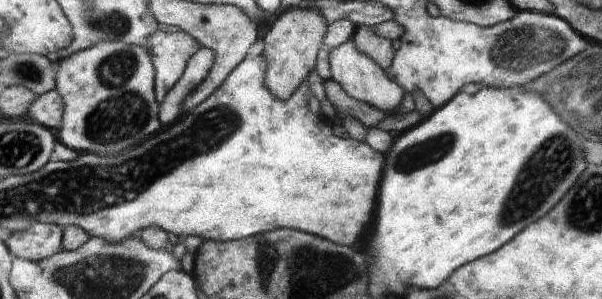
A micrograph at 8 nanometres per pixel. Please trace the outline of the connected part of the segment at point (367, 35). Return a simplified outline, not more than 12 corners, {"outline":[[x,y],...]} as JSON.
{"outline":[[358,28],[354,47],[388,71],[395,59],[390,39]]}

